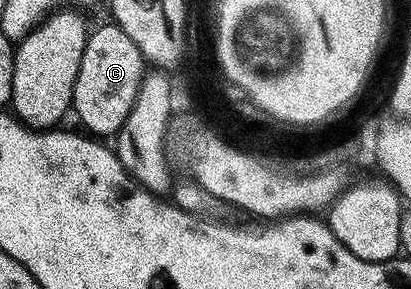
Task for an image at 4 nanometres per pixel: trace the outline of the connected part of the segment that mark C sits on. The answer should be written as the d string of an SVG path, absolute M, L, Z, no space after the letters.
M106 24L88 32L71 100L73 113L79 116L80 123L84 125L80 126L99 139L107 139L118 133L125 119L129 119L129 111L133 109L137 91L145 76L145 62L137 43L133 43L133 39L129 39L119 25Z

